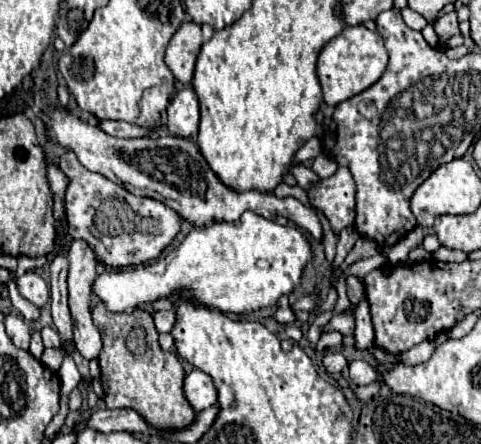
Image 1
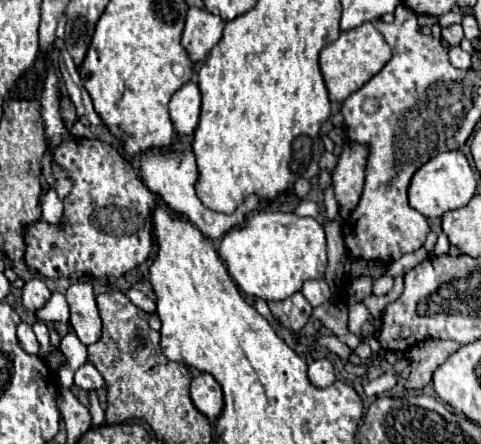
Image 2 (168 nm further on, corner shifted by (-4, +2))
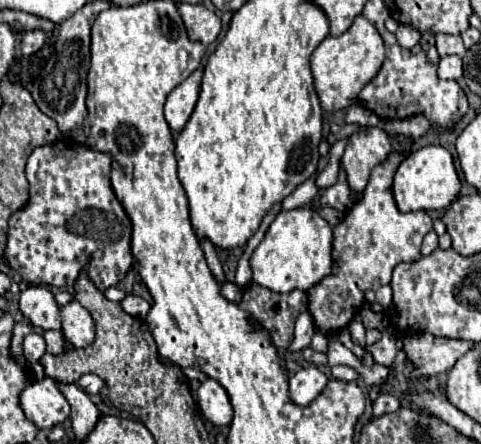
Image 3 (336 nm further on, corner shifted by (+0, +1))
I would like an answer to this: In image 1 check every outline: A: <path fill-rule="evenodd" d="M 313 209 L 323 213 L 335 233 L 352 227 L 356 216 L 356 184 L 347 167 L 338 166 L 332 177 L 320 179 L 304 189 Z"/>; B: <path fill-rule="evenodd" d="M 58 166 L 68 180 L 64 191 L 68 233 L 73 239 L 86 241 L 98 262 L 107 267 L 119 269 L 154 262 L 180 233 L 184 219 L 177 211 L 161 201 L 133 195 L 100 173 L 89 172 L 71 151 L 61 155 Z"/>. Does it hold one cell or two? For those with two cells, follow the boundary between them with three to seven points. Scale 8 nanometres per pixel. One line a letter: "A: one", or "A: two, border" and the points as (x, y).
A: one
B: one

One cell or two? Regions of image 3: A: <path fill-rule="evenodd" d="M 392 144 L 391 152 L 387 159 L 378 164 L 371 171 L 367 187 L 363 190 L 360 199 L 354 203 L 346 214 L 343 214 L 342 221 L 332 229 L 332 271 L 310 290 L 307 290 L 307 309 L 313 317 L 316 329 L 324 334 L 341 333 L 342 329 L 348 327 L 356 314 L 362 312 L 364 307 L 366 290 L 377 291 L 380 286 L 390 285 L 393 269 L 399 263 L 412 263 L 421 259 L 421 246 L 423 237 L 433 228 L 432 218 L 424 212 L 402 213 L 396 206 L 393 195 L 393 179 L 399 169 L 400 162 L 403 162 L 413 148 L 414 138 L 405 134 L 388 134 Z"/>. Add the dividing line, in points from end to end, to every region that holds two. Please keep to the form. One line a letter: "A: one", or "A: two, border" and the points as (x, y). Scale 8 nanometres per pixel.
A: one

